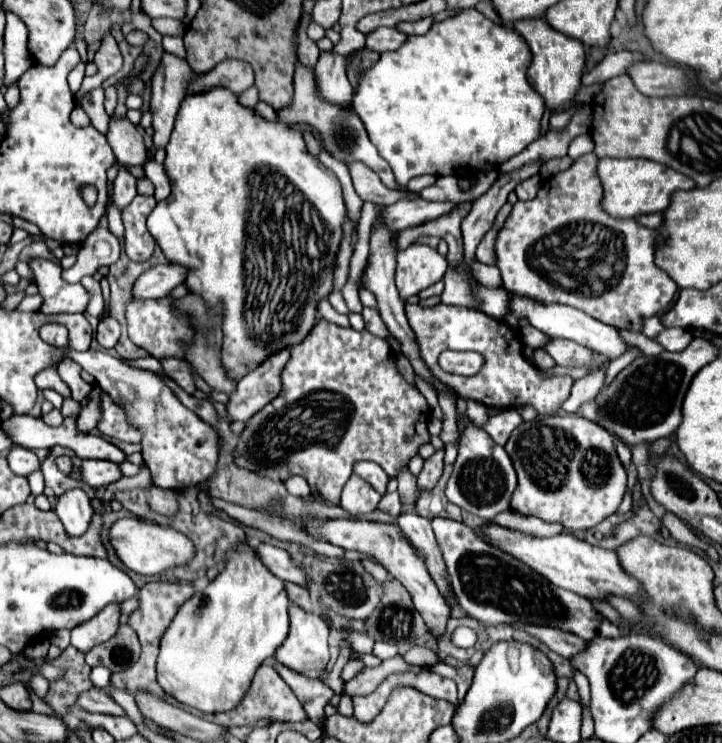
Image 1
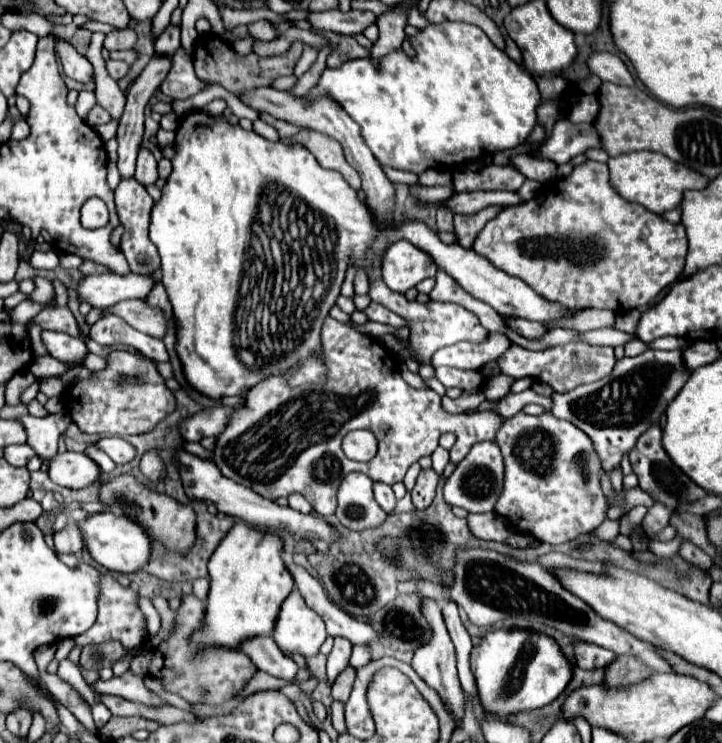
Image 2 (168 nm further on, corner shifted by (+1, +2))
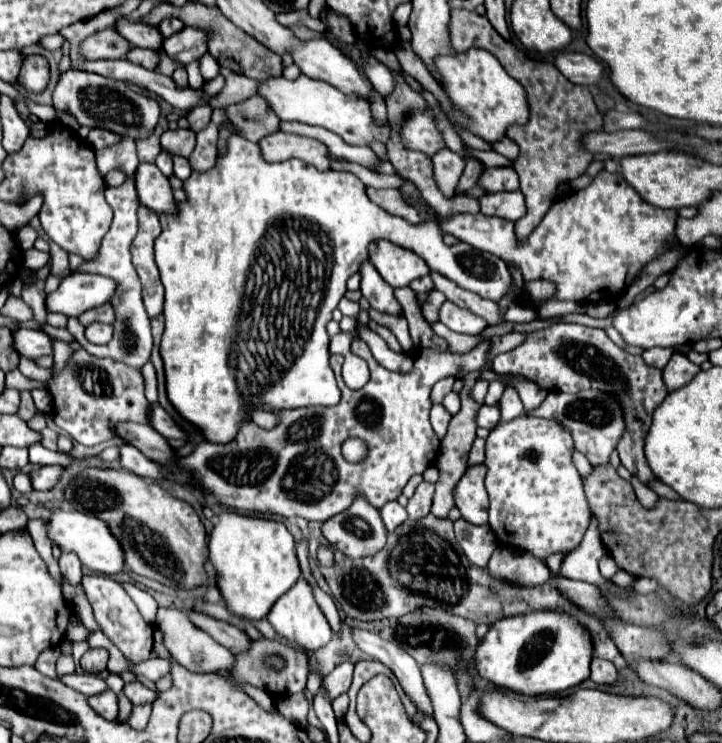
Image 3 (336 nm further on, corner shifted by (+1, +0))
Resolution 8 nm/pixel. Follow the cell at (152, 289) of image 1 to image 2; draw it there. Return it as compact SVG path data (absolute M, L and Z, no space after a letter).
M87 275L79 283L79 299L91 303L93 307L111 307L127 299L147 299L147 295L157 285L153 275Z

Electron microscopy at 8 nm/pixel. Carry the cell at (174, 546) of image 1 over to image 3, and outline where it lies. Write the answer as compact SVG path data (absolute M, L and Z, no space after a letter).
M51 509L49 515L47 515L47 537L61 551L75 553L79 557L81 565L87 567L93 573L115 575L115 573L121 573L123 567L125 567L125 563L123 563L123 551L121 551L119 541L109 533L107 525L101 519L97 519L97 517L89 515L89 513Z

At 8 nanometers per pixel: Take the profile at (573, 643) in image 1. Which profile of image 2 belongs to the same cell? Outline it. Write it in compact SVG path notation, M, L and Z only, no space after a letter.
M575 641L573 643L575 661L581 669L595 669L595 667L607 667L617 655L611 655L605 647L595 647L595 643L587 641Z

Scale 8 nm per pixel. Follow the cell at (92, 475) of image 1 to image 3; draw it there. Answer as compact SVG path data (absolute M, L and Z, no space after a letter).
M47 465L47 467L33 469L33 471L29 473L33 489L35 489L35 491L49 491L49 489L57 483L61 471L63 471L63 467L59 467L59 465Z

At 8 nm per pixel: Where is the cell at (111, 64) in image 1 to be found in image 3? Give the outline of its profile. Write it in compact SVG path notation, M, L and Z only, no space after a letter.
M133 47L129 53L127 53L127 59L131 63L137 63L145 69L155 69L159 65L159 53L157 51L149 51L149 49L139 49L139 47Z

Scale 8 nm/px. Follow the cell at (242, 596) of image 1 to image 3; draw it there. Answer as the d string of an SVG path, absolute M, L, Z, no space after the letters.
M221 513L209 535L209 559L217 571L217 585L233 615L261 619L301 575L295 541L279 521Z

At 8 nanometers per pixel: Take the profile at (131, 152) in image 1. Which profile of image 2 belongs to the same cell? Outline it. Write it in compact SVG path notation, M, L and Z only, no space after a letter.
M141 147L139 155L137 155L137 171L135 171L135 179L141 185L149 185L157 181L157 167L155 167L155 157L149 149Z

